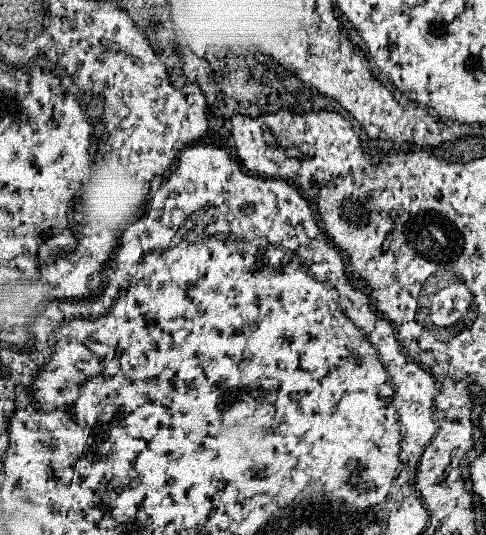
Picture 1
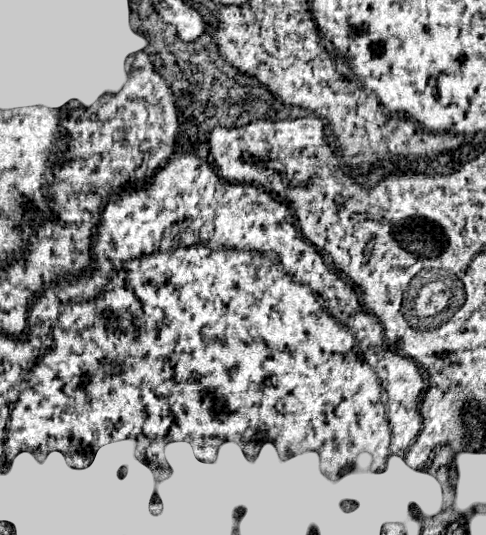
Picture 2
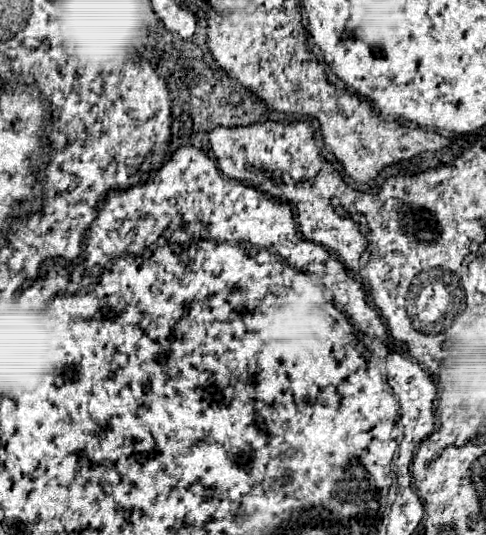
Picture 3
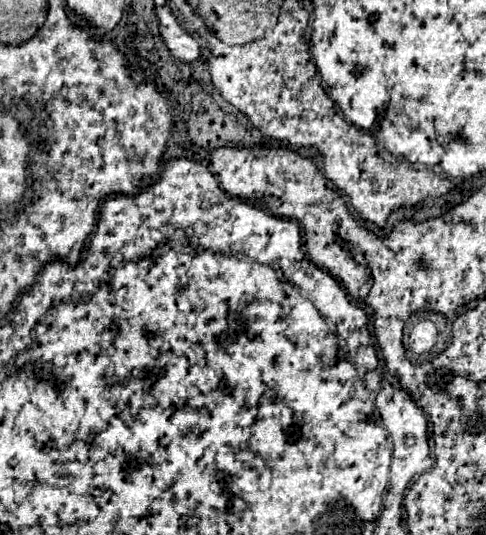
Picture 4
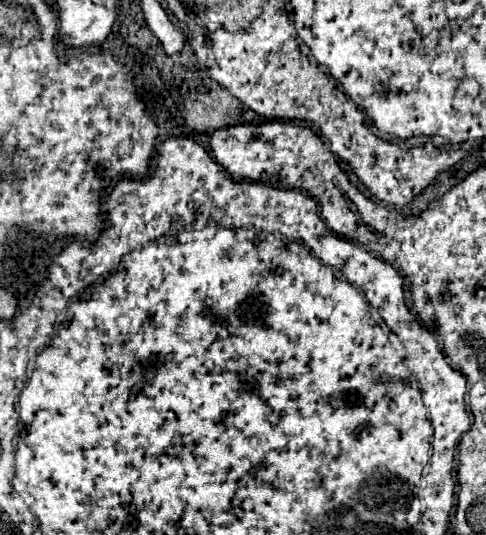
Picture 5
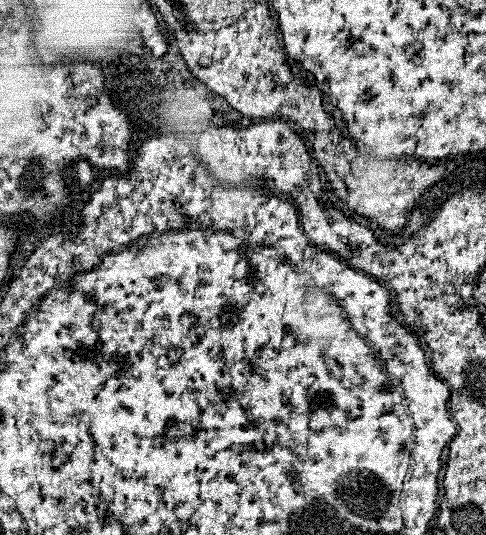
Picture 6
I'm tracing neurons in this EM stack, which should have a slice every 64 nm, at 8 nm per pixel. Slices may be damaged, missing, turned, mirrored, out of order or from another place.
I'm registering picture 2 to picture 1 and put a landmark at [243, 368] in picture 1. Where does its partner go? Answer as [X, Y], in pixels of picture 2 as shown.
[233, 378]

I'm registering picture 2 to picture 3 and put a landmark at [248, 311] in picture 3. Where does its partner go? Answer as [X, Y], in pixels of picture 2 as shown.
[249, 317]

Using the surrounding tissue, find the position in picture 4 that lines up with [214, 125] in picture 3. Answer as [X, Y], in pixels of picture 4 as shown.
[218, 144]

